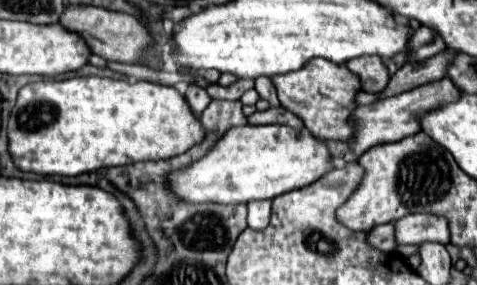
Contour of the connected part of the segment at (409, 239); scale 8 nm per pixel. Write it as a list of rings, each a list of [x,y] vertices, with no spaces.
[[[430,213],[406,215],[396,225],[396,239],[400,245],[420,245],[420,241],[440,241],[442,245],[450,243],[448,221]]]

